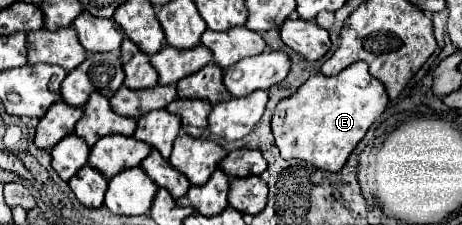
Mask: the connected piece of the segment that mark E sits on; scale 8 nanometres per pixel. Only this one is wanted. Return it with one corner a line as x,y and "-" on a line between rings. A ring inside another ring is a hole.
355,62
337,76
315,74
275,108
271,120
275,144
285,160
297,158
317,166
319,170
339,172
387,104
389,98
385,86
369,74
365,62

